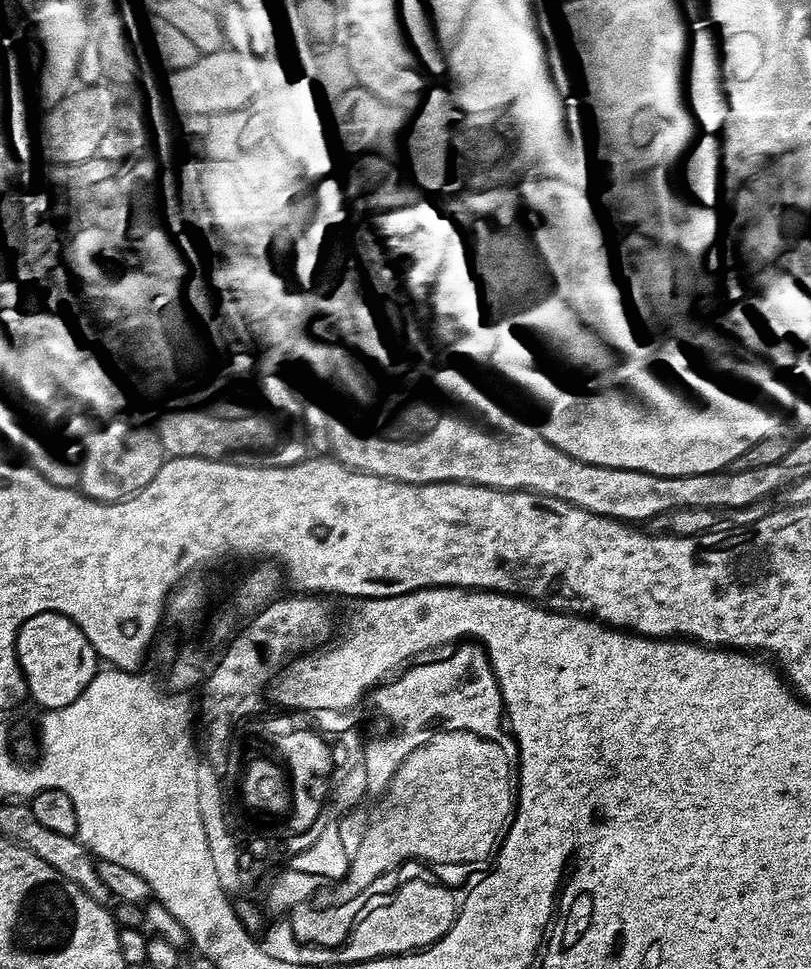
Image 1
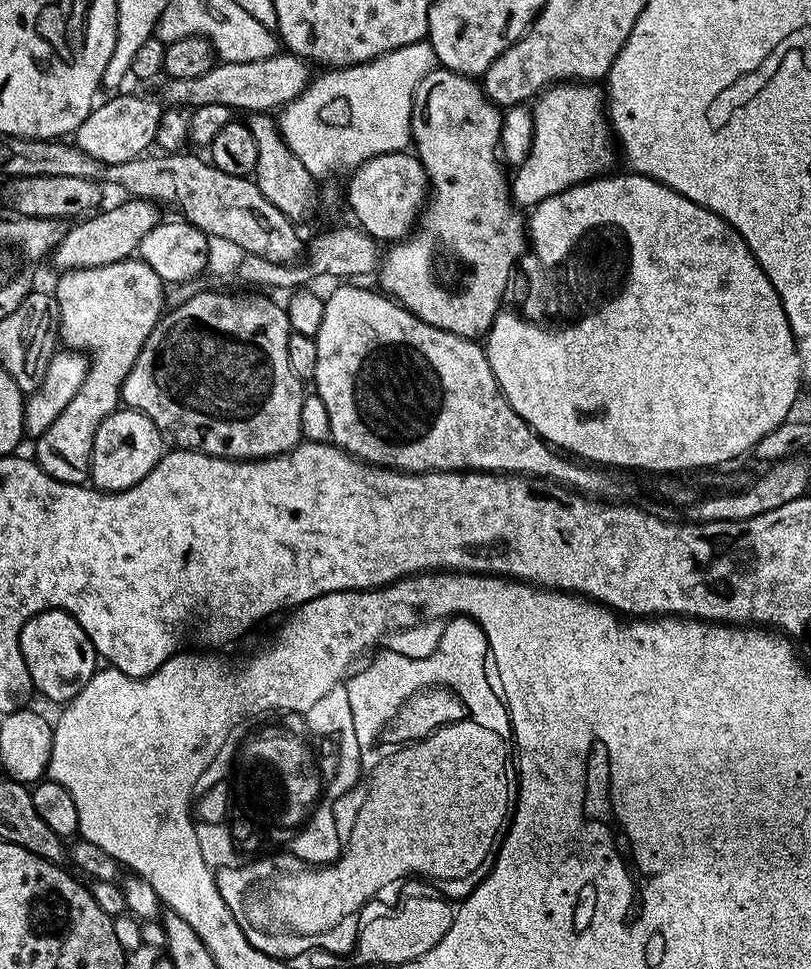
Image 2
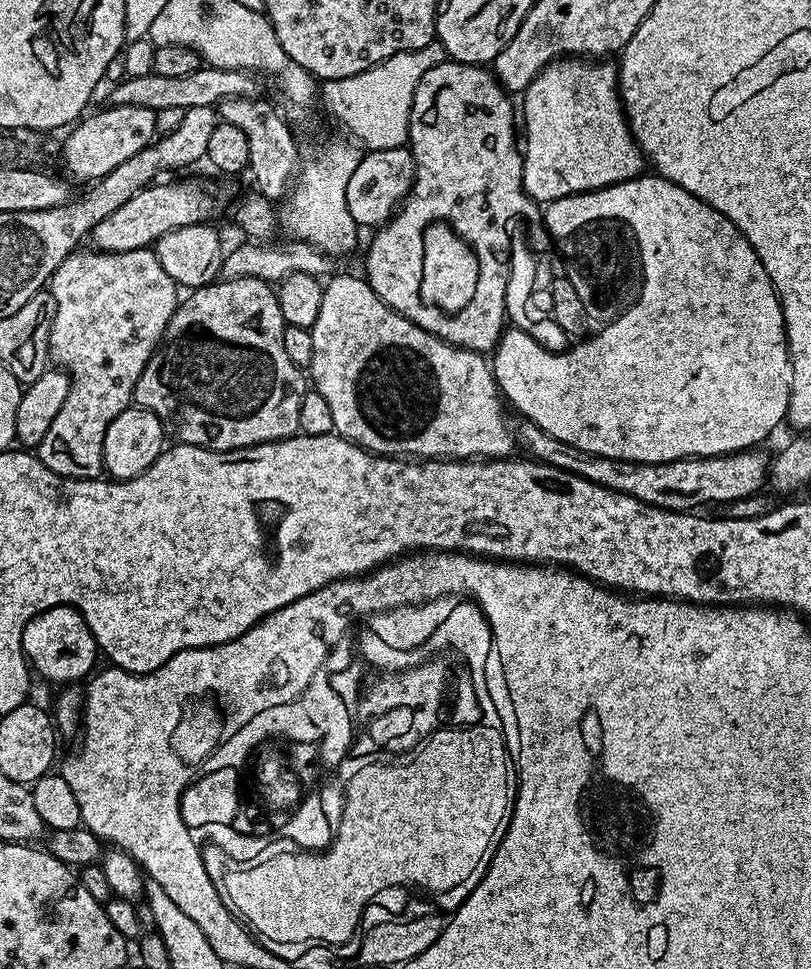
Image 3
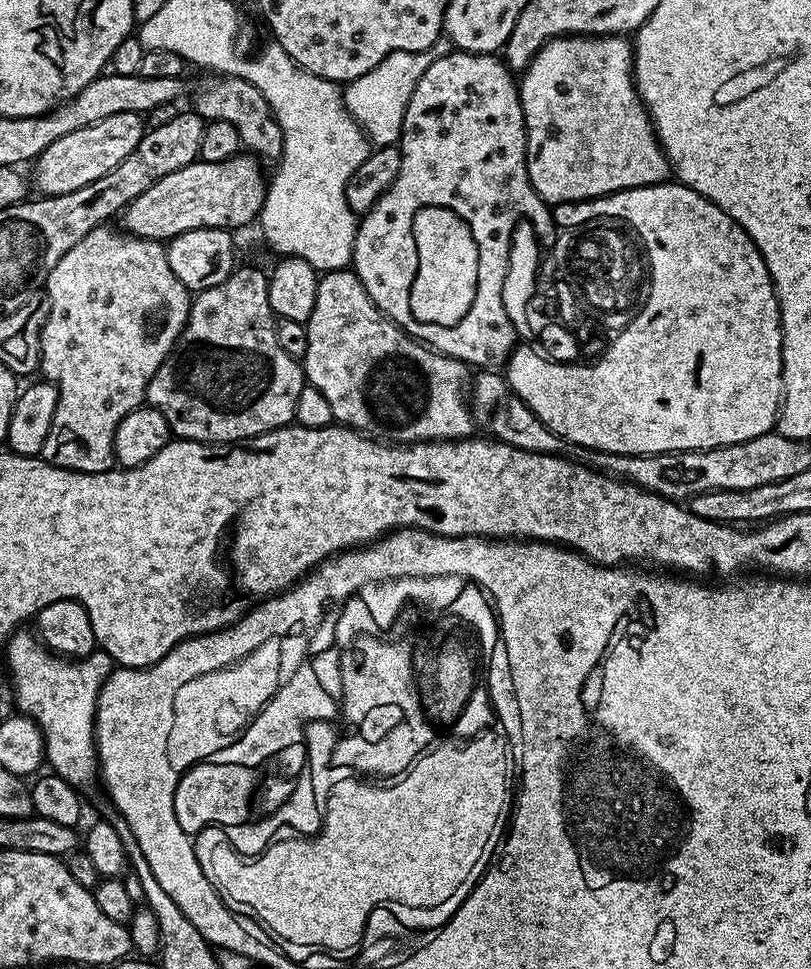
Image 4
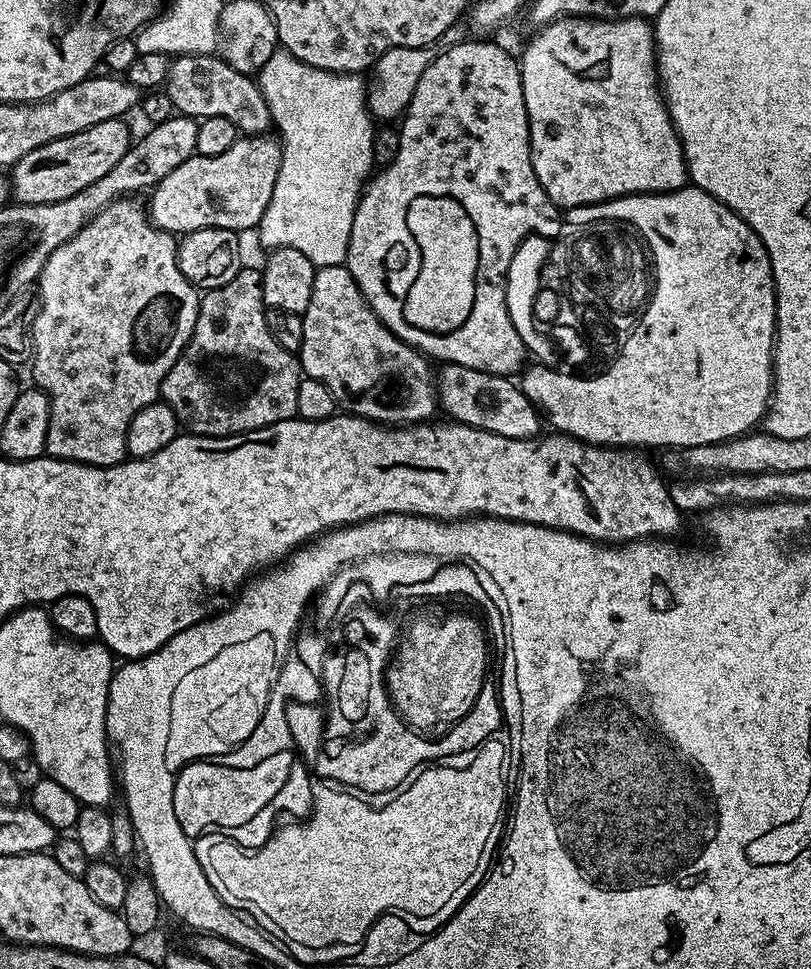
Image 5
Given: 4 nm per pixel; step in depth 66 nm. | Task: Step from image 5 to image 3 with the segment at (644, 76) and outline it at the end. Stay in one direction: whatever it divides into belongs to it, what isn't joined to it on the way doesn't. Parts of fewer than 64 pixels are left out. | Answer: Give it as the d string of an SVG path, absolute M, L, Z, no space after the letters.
M561 58L547 64L539 74L530 82L530 86L524 89L522 99L524 99L524 112L522 108L522 155L524 165L522 166L522 182L524 192L532 200L546 205L551 200L566 198L570 194L582 194L583 192L596 192L600 188L605 188L618 182L626 182L641 175L646 168L646 157L636 145L636 139L632 137L632 129L628 126L628 117L624 115L624 106L620 103L620 85L618 83L618 68L615 63L601 62L596 58Z

